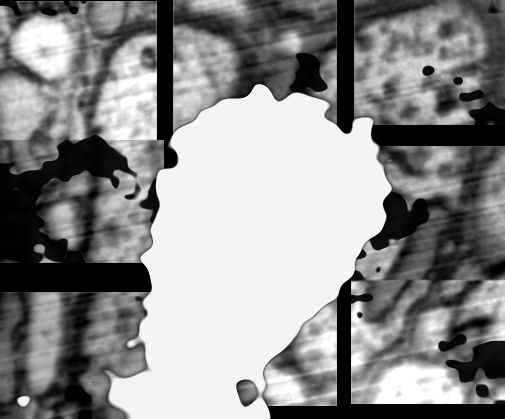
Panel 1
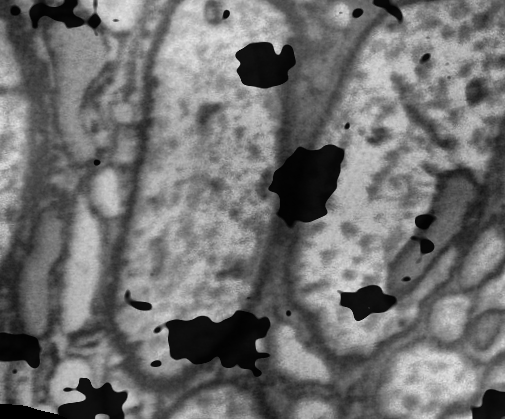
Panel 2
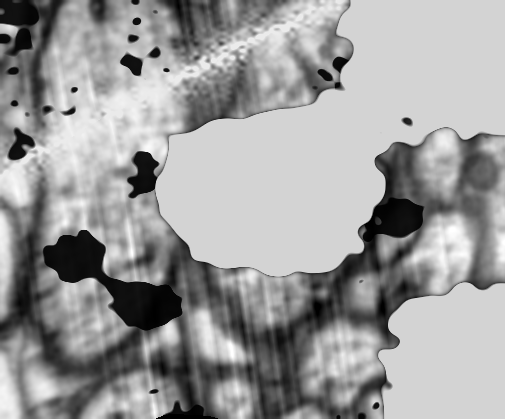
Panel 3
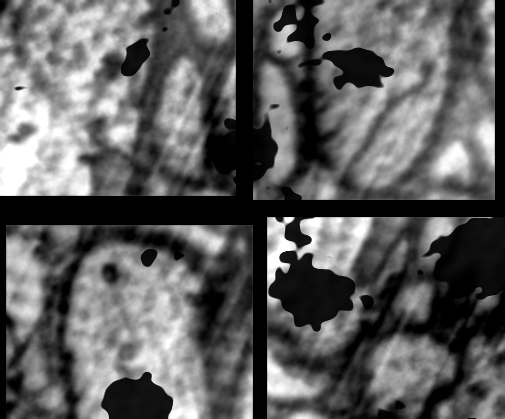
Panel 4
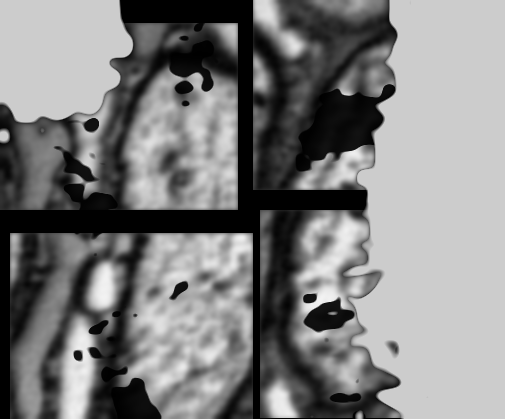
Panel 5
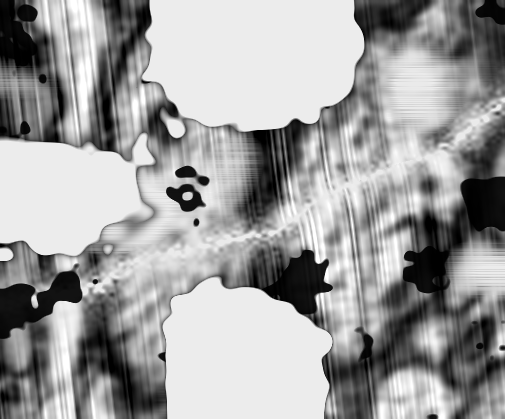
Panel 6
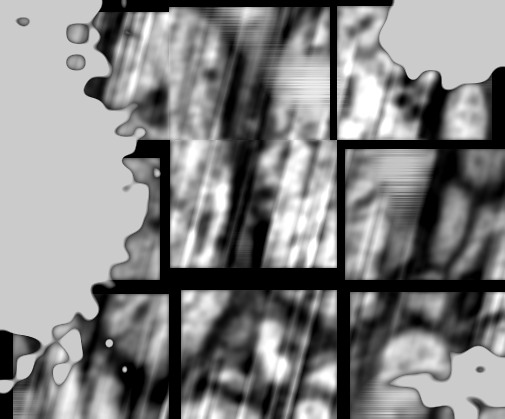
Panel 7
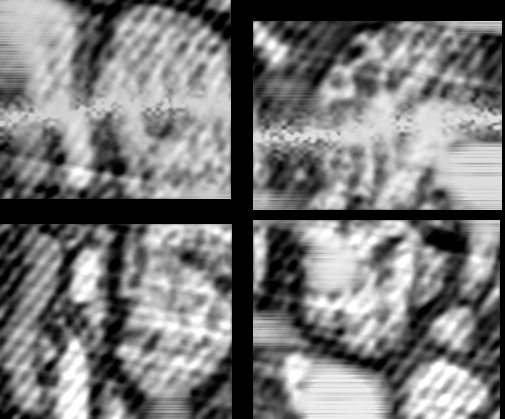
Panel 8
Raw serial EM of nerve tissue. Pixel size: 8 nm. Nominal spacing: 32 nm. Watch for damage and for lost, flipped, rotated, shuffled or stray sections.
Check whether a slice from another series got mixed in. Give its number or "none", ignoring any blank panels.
none

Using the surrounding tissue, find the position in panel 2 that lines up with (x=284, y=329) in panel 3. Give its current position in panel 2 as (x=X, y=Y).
(x=369, y=346)

